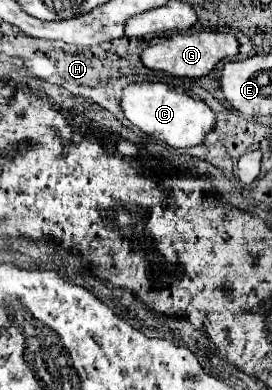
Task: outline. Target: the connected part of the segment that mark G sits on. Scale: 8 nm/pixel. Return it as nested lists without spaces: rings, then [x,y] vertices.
[[[202,31],[192,35],[176,33],[170,37],[160,37],[150,41],[150,45],[142,51],[142,63],[152,71],[162,71],[174,77],[202,77],[208,75],[218,61],[234,57],[236,53],[238,53],[238,41],[234,35],[214,33],[214,31]]]

